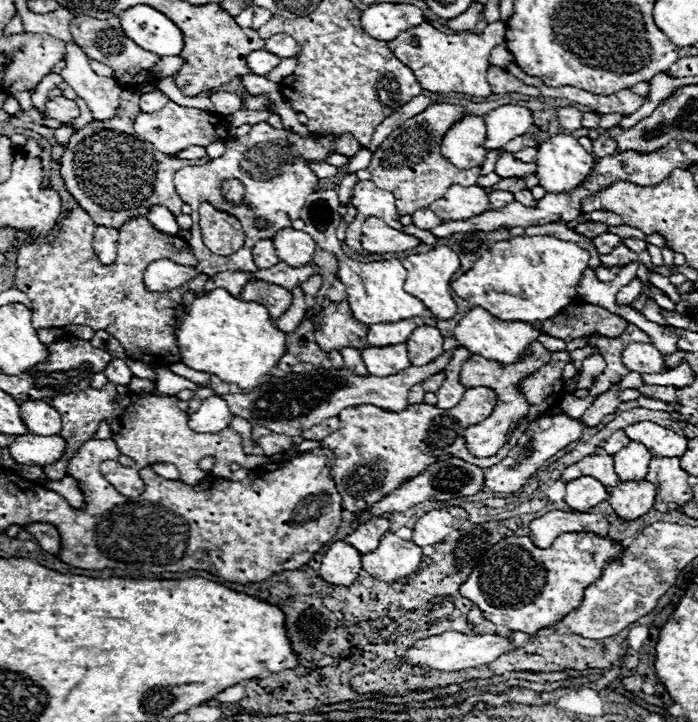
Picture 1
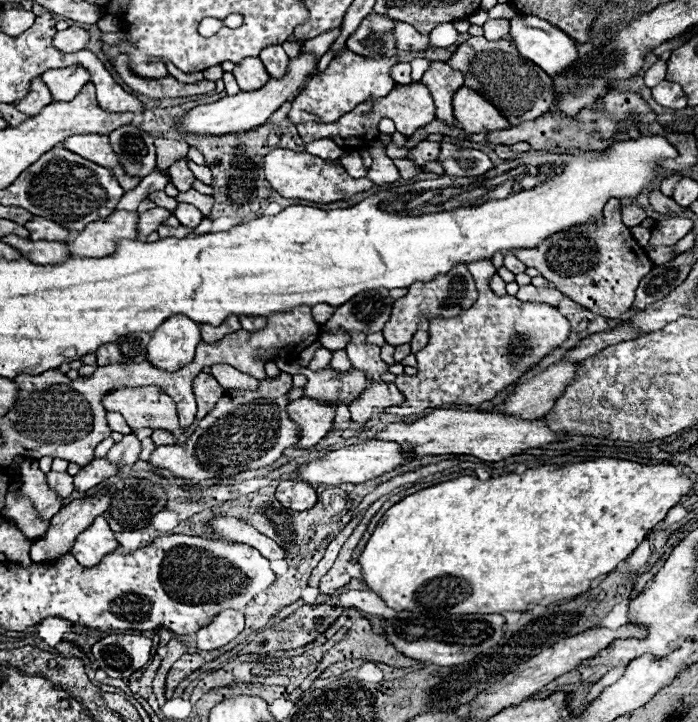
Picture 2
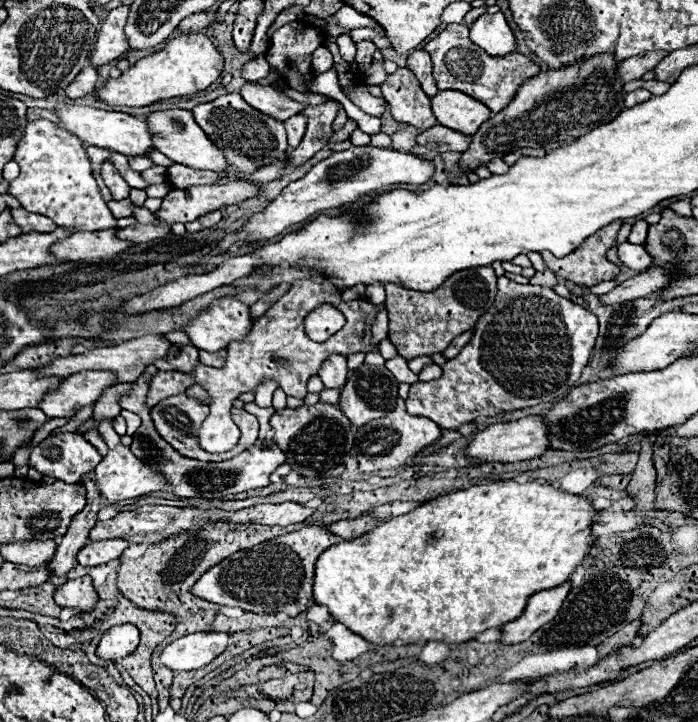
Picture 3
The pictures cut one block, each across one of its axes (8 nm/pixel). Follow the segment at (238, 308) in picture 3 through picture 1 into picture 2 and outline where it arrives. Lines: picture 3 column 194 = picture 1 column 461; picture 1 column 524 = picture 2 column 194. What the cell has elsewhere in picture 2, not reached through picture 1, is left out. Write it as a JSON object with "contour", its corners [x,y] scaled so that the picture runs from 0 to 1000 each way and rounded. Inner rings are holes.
{"contour":[[[246,438],[218,460],[209,499],[226,512],[252,515],[255,510],[272,504],[284,474],[284,449],[266,438]]]}

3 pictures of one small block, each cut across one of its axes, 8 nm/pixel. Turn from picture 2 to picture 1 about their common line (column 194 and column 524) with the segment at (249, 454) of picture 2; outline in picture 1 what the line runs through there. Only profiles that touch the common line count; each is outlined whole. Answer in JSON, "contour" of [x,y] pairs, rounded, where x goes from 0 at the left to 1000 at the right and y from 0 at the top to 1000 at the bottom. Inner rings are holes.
{"contour":[[[774,573],[768,582],[756,587],[756,593],[742,607],[742,615],[728,626],[728,632],[719,640],[708,643],[705,648],[693,651],[696,676],[705,681],[731,681],[731,684],[742,681],[745,673],[751,673],[754,665],[768,651],[774,651],[788,632],[794,632],[799,623],[811,620],[814,615],[831,609],[837,596],[840,596],[840,587],[831,579],[817,579],[814,573],[797,573],[797,576]]]}

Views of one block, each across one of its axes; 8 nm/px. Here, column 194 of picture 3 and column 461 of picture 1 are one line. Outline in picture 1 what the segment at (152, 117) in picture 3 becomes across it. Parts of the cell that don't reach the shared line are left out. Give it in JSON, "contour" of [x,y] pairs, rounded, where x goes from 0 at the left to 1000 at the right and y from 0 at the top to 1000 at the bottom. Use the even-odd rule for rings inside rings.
{"contour":[[[670,158],[662,169],[650,172],[650,177],[642,180],[642,188],[633,194],[633,211],[636,216],[653,227],[653,233],[682,233],[691,230],[696,222],[699,208],[691,202],[696,191],[696,172],[688,161]]]}

